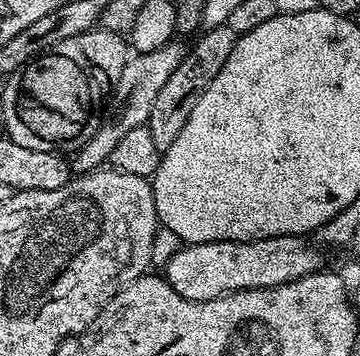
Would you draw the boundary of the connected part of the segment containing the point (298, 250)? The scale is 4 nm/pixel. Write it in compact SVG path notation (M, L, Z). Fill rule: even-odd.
M282 235L268 239L254 239L244 243L217 241L216 243L188 243L169 257L165 268L167 284L189 301L213 301L228 291L248 291L285 285L320 270L324 266L318 246L310 247L306 238Z

